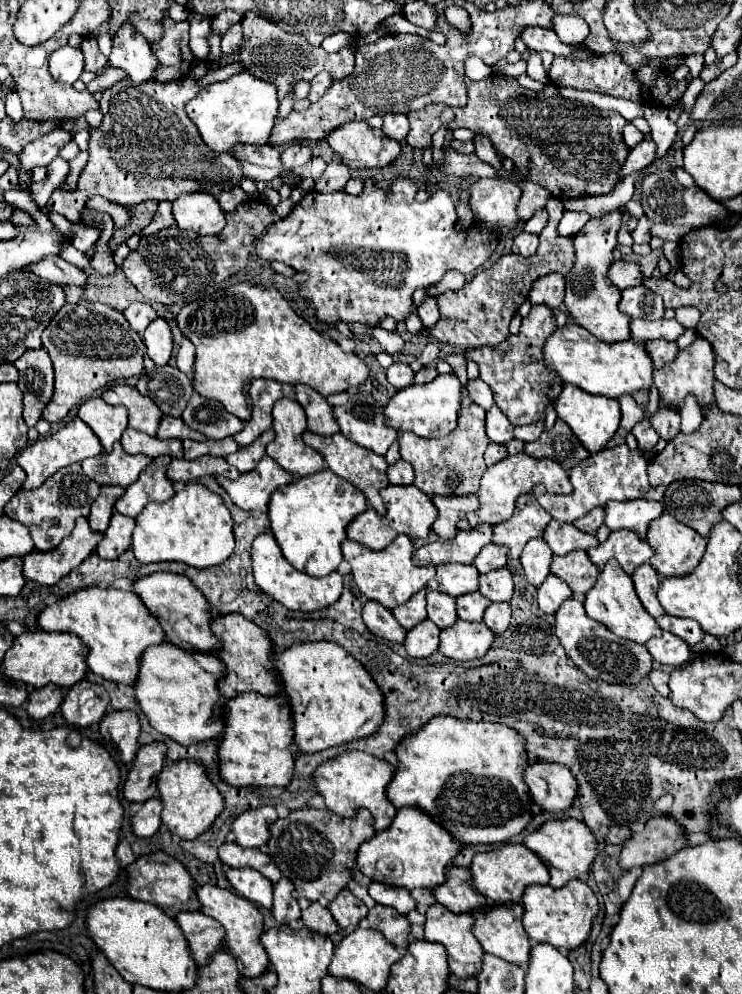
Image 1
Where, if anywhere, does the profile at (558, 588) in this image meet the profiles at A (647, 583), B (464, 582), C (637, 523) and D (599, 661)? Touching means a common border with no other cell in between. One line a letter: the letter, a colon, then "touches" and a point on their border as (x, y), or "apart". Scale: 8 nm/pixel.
A: apart
B: apart
C: apart
D: touches (561, 604)

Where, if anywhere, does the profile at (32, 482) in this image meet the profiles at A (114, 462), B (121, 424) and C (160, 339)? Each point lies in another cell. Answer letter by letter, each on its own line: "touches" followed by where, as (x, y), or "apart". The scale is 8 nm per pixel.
A: touches (92, 455)
B: touches (92, 432)
C: apart

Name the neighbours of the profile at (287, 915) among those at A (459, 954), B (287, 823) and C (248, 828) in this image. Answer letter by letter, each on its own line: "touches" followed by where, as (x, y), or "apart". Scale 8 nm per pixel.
A: apart
B: touches (292, 885)
C: apart

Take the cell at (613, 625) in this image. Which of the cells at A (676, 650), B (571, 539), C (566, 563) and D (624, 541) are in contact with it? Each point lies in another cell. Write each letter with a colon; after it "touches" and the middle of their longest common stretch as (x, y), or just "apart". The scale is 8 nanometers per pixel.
A: touches (653, 637)
B: apart
C: touches (594, 583)
D: touches (619, 565)

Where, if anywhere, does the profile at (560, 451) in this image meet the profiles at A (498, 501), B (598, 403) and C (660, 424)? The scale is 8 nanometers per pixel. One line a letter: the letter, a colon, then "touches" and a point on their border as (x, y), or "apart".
A: touches (546, 457)
B: touches (575, 435)
C: apart

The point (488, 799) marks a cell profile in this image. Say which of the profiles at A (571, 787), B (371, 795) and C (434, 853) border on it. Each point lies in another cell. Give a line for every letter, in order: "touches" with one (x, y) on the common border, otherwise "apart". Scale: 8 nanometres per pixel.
A: touches (526, 783)
B: touches (386, 789)
C: touches (435, 821)

